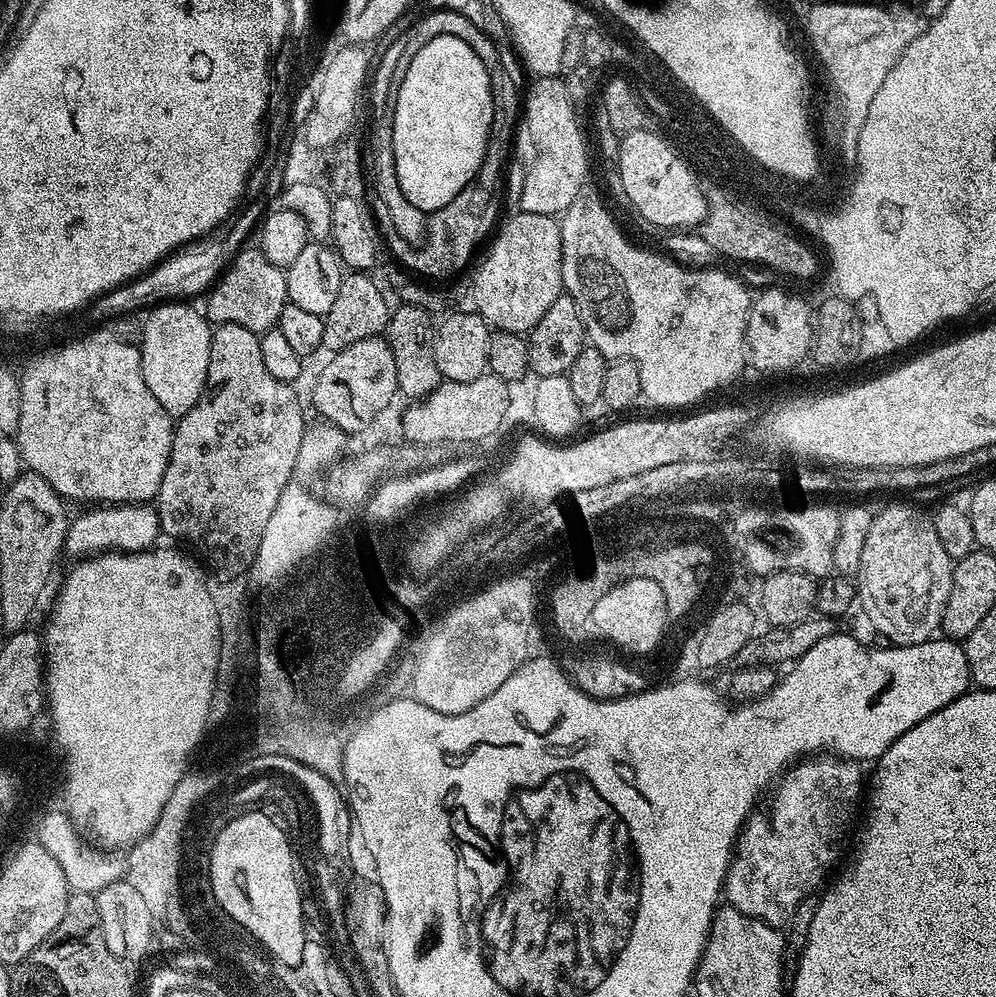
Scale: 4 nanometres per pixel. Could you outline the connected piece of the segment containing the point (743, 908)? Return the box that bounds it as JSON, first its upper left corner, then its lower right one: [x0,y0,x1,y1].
[722,754,866,926]

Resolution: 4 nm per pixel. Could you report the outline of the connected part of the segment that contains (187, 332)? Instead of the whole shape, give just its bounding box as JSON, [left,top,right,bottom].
[138,302,213,418]

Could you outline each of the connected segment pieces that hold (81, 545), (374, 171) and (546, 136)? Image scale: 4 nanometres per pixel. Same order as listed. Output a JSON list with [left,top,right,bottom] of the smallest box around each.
[[64,504,161,558],[362,59,427,246],[514,76,590,217]]

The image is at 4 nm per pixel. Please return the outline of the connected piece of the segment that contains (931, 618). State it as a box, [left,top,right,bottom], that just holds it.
[856,504,954,647]

